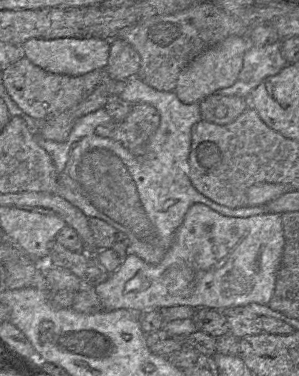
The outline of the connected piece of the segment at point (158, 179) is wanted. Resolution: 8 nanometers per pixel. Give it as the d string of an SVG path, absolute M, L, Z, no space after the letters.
M137 75L124 81L110 82L109 94L117 95L131 104L149 104L158 111L159 126L142 156L134 156L121 143L95 134L99 125L114 122L105 109L79 118L63 143L45 140L38 135L37 141L50 155L57 170L55 194L77 207L87 218L101 219L123 233L128 254L136 255L150 265L160 263L186 212L196 203L233 218L267 213L266 205L240 208L219 205L193 187L189 174L189 154L191 129L201 121L199 103L185 104L174 91L158 91L143 83Z

